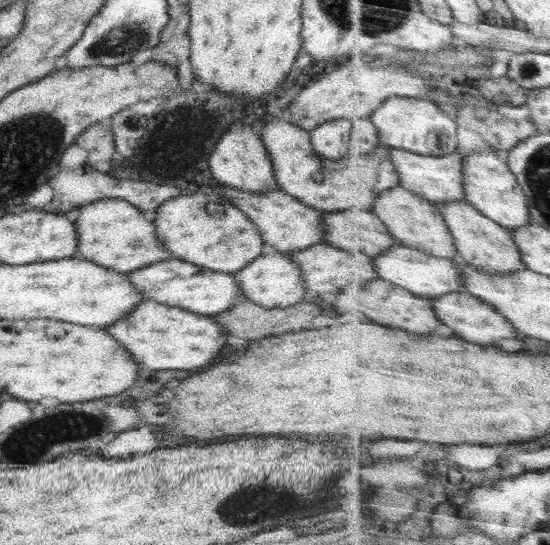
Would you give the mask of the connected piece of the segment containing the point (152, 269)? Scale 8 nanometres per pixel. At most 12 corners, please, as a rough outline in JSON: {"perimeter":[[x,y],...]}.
{"perimeter":[[175,258],[124,275],[143,299],[213,317],[243,296],[233,274]]}

